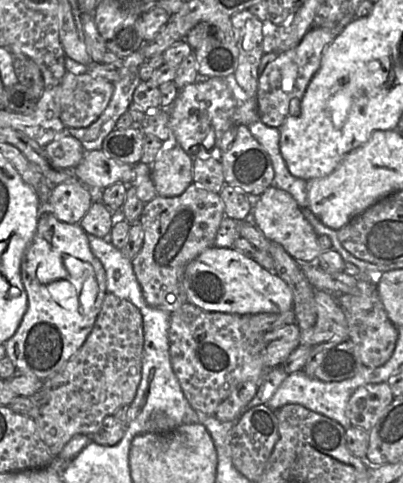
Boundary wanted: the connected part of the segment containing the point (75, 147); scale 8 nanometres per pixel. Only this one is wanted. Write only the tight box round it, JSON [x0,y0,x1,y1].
[45,129,85,169]

